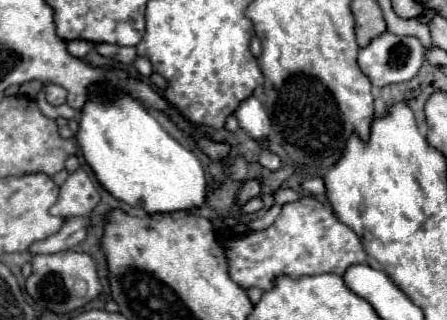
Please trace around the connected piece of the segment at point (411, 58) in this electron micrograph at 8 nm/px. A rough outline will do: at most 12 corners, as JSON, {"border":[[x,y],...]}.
{"border":[[383,32],[359,50],[379,88],[411,80],[425,62],[415,36]]}

